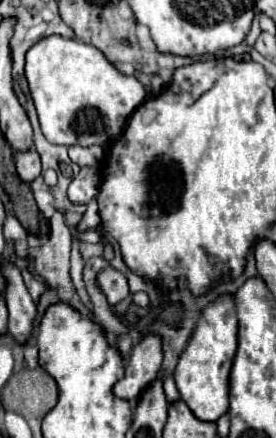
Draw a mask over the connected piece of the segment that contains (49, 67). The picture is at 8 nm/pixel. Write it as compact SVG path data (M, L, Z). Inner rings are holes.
M57 34L43 38L27 52L25 76L41 130L51 144L113 146L123 134L129 116L147 98L145 86L135 76L121 74L101 50Z

